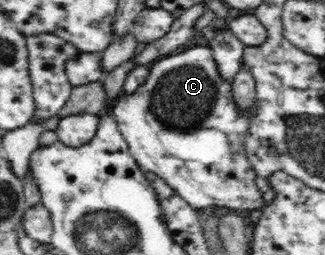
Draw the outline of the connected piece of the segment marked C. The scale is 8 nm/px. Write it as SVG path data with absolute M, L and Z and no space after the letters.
M210 47L188 48L178 57L170 55L153 63L146 81L134 93L122 93L114 101L112 113L138 167L144 173L150 172L164 180L187 204L196 209L228 207L236 211L252 211L266 206L244 143L249 123L257 116L258 107L253 104L250 110L242 110L237 105L231 83L217 70Z

